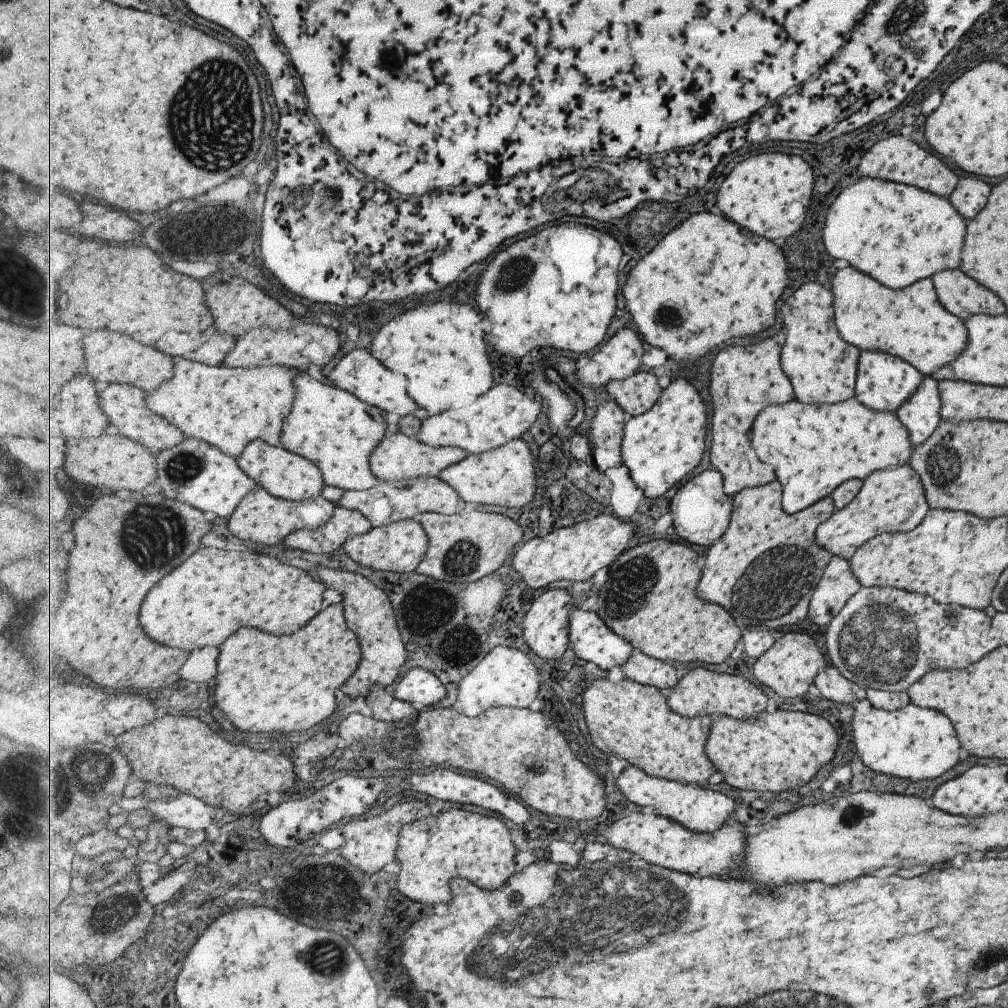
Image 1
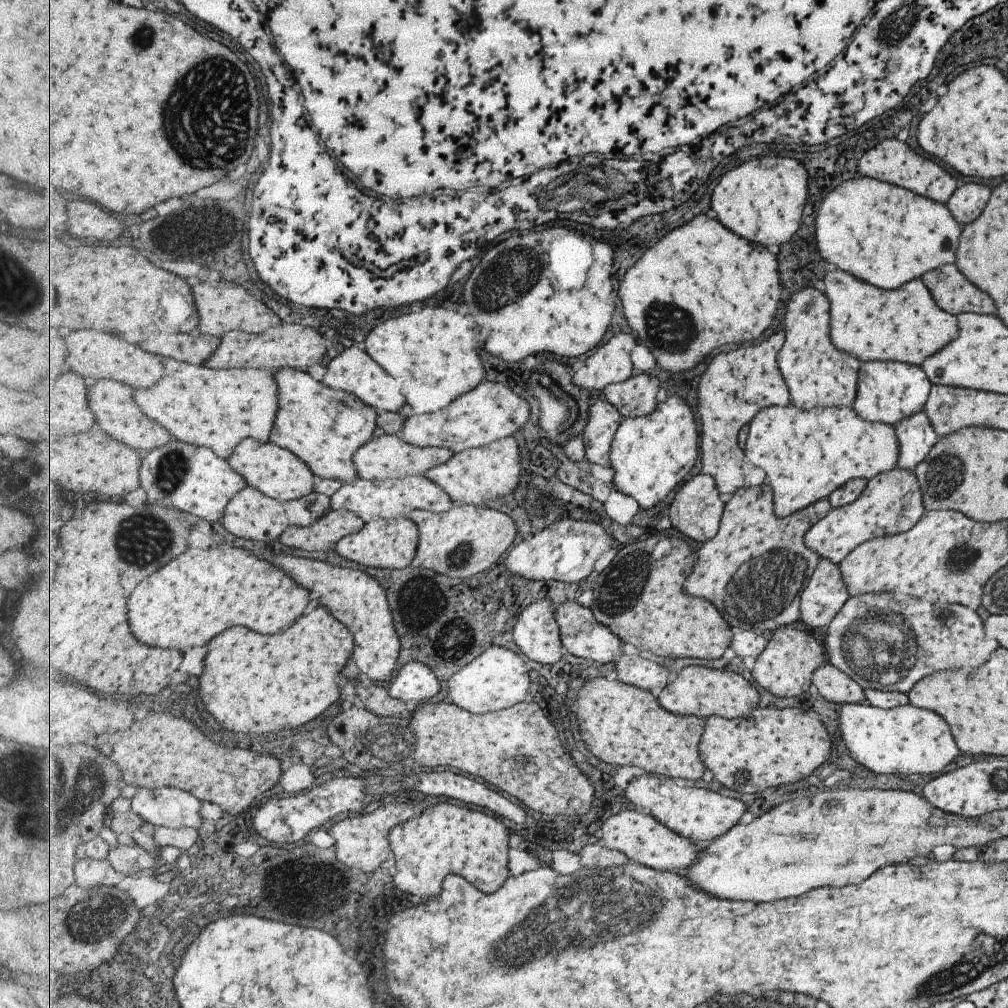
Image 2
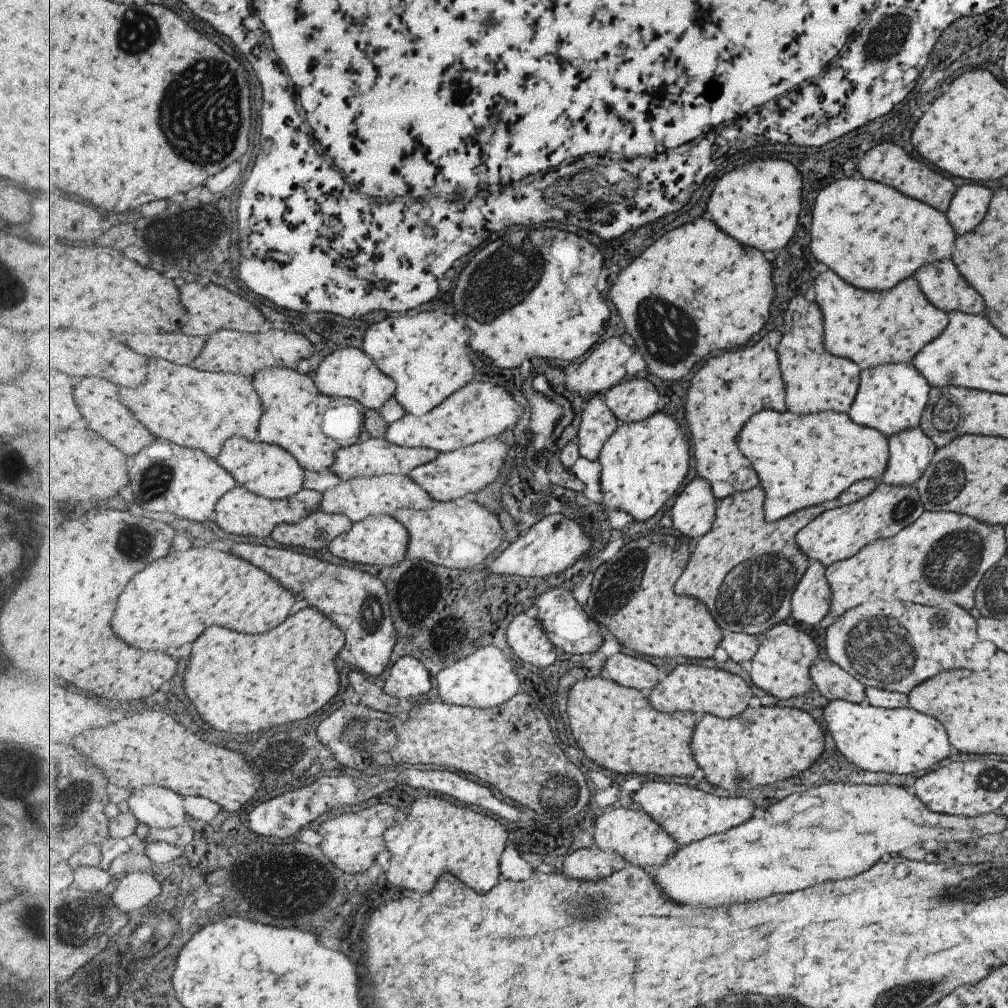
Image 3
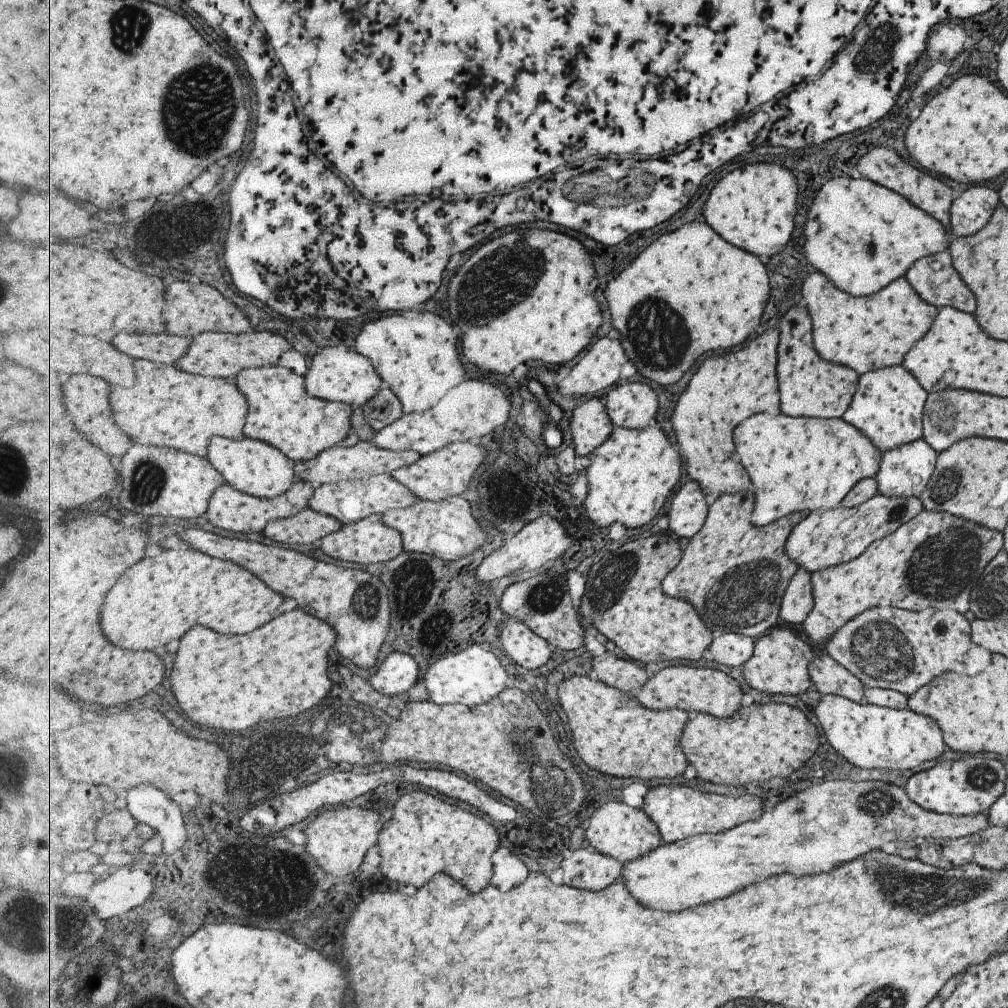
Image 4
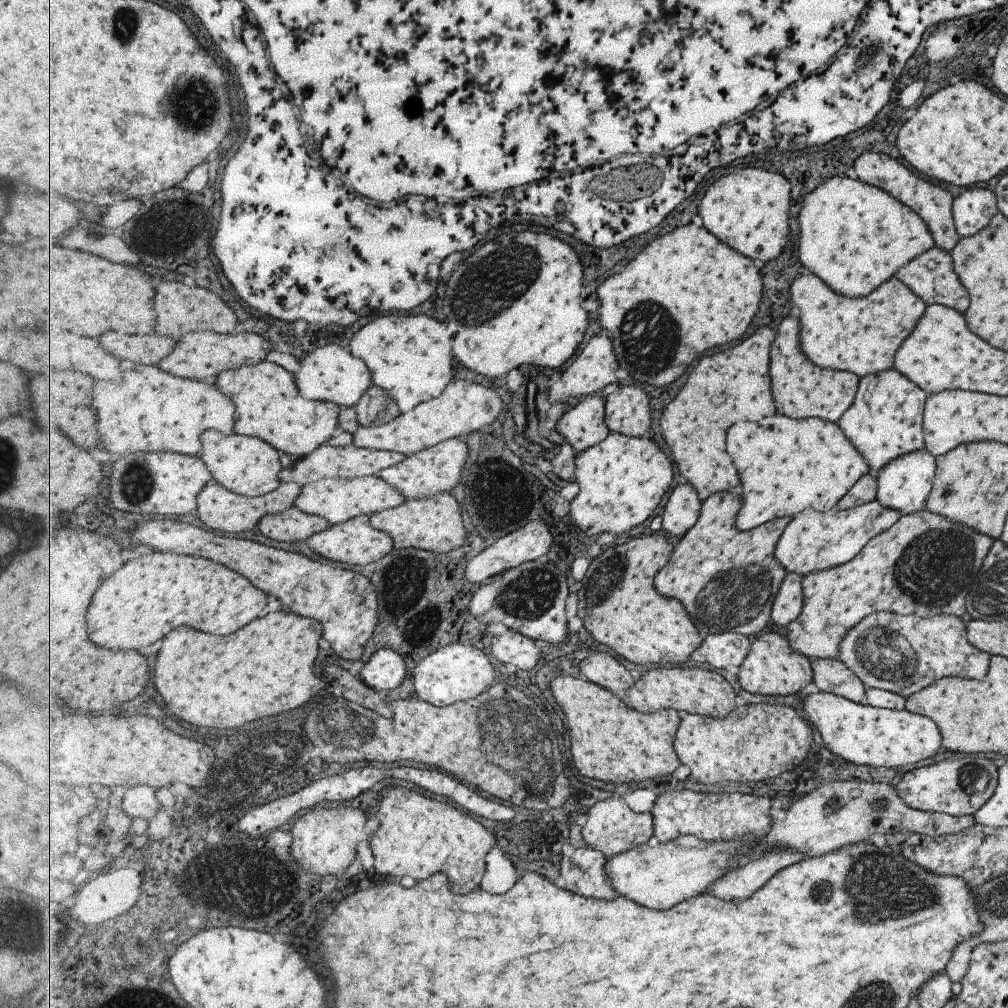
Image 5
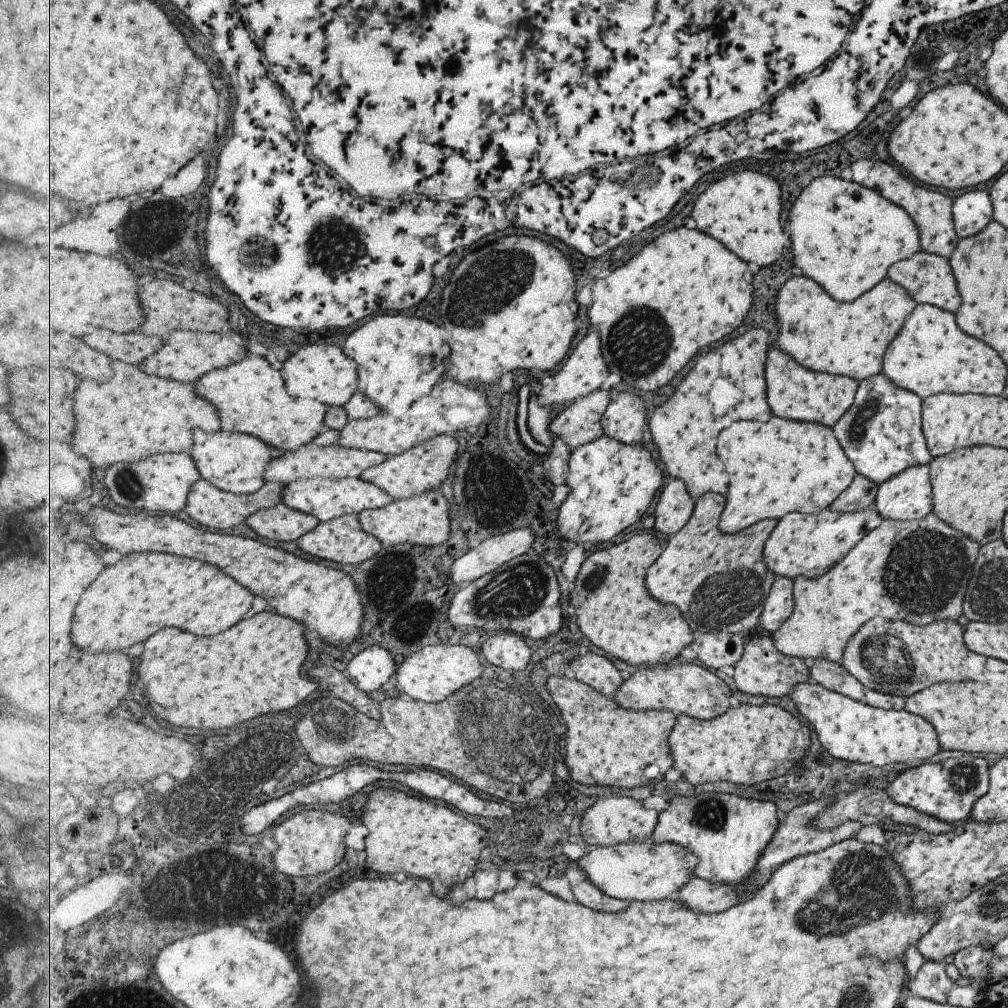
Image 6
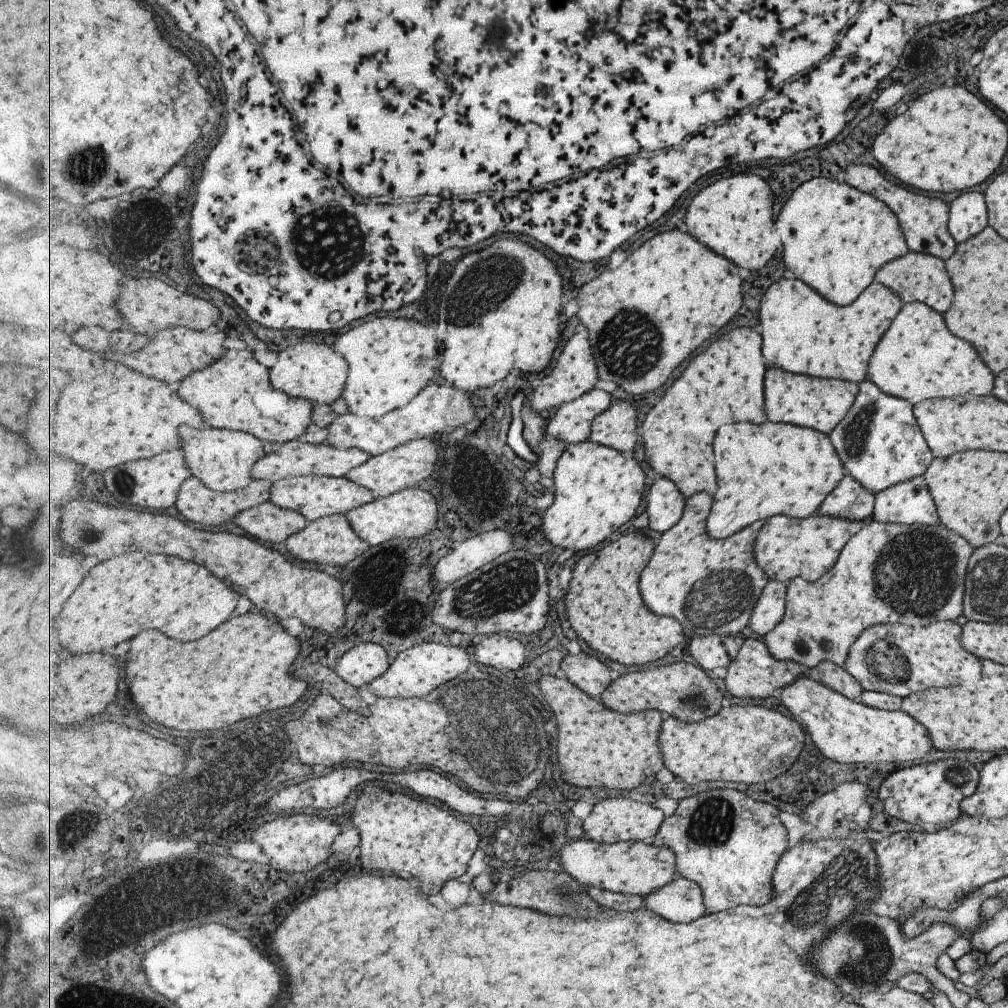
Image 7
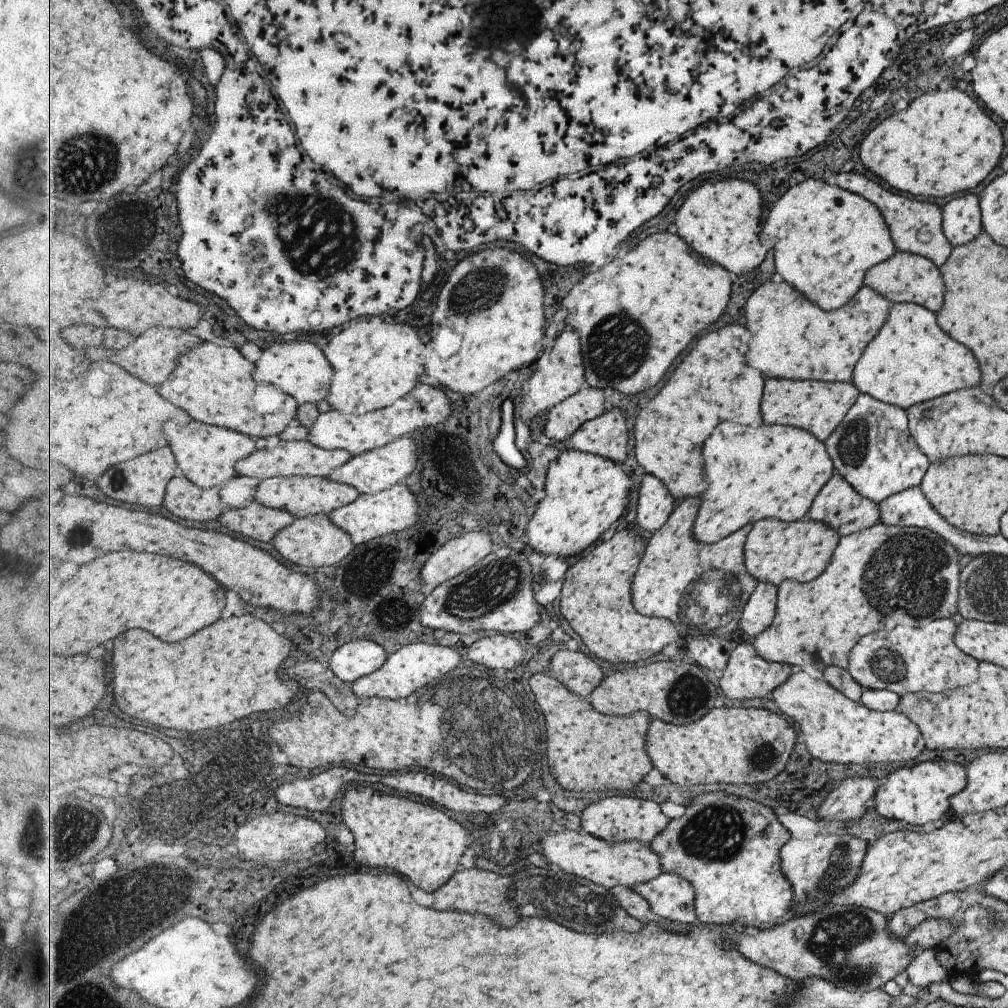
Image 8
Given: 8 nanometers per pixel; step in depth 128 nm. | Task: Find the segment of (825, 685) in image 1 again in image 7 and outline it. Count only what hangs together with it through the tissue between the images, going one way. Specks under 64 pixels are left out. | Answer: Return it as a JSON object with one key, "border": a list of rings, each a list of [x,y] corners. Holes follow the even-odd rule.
{"border":[[[821,661],[813,668],[804,668],[805,676],[814,679],[815,682],[826,684],[831,690],[846,695],[848,699],[857,701],[861,699],[859,682],[854,679],[843,667],[837,666],[831,661]]]}

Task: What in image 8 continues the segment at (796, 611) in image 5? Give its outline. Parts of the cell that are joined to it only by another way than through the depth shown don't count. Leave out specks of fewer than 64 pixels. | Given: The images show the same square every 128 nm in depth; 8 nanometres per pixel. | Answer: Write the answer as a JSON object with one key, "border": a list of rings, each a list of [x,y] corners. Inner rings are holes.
{"border":[[[760,582],[743,613],[740,629],[754,637],[769,630],[778,613],[778,600],[779,587],[769,582]]]}

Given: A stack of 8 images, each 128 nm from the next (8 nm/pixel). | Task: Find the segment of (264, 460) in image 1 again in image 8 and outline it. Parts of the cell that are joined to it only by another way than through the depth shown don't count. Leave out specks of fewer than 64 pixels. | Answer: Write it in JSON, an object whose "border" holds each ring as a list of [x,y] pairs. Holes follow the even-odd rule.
{"border":[[[192,420],[184,426],[167,421],[163,433],[173,452],[179,473],[203,489],[220,488],[239,475],[238,464],[258,451],[256,441],[243,432],[220,426],[209,426]]]}

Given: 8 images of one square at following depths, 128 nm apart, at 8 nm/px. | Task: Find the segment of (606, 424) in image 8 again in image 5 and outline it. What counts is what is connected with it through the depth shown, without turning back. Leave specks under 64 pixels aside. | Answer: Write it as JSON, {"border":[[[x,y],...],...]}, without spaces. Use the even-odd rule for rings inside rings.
{"border":[[[623,385],[607,395],[606,420],[612,432],[631,437],[645,436],[651,428],[651,400],[645,386]]]}

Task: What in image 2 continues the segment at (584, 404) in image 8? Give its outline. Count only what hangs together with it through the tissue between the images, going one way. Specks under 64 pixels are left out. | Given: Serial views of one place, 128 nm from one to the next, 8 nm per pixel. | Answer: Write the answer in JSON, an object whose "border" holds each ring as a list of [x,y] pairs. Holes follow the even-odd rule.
{"border":[[[599,400],[591,406],[588,424],[582,436],[587,461],[610,467],[613,442],[624,420],[621,412],[607,400]]]}

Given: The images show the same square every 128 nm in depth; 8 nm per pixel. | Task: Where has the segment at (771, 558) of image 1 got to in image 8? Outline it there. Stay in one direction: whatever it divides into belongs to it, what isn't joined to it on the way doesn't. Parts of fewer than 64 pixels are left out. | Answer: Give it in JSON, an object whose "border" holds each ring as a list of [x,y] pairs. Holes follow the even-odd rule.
{"border":[[[687,497],[671,514],[671,518],[661,530],[649,539],[646,553],[643,555],[642,565],[635,575],[634,600],[641,614],[649,617],[663,617],[671,619],[679,628],[689,630],[703,630],[711,626],[711,635],[721,637],[731,636],[735,628],[741,628],[741,618],[745,612],[751,596],[755,592],[758,579],[747,570],[746,544],[754,525],[744,526],[731,536],[713,544],[699,542],[695,538],[695,519],[699,510],[701,498]]]}

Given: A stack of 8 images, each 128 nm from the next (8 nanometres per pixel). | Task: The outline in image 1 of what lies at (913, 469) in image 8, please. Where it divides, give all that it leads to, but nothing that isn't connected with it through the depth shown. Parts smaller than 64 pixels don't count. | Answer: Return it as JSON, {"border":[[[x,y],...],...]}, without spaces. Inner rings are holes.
{"border":[[[861,352],[854,397],[875,412],[895,412],[919,388],[923,374],[901,358],[885,352]]]}

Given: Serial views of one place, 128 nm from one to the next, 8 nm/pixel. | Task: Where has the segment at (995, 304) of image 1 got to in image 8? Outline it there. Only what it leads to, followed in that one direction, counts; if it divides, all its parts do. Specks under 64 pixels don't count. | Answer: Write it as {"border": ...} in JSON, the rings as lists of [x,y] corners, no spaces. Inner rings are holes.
{"border":[[[895,251],[893,256],[881,261],[867,274],[867,288],[875,290],[891,303],[913,303],[937,312],[941,308],[941,296],[945,292],[941,273],[934,262],[909,252]]]}

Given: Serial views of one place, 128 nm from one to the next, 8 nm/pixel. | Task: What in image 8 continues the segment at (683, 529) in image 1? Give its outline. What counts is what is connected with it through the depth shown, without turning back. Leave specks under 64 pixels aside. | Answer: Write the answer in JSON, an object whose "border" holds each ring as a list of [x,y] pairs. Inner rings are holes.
{"border":[[[646,473],[640,483],[635,524],[655,533],[661,530],[675,512],[675,496],[661,478]]]}

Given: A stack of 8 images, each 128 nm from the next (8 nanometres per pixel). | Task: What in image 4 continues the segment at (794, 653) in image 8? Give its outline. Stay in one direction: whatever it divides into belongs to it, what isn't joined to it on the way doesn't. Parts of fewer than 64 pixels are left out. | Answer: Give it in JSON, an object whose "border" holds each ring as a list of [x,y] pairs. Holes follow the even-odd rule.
{"border":[[[922,510],[909,522],[904,522],[896,528],[895,532],[871,542],[869,548],[857,558],[842,565],[833,565],[813,572],[814,608],[802,624],[803,630],[813,644],[821,644],[823,640],[830,640],[848,621],[875,606],[901,608],[911,612],[923,608],[929,610],[949,608],[963,615],[968,610],[971,589],[980,580],[987,562],[995,558],[995,554],[1002,546],[1001,531],[979,526],[949,513]]]}

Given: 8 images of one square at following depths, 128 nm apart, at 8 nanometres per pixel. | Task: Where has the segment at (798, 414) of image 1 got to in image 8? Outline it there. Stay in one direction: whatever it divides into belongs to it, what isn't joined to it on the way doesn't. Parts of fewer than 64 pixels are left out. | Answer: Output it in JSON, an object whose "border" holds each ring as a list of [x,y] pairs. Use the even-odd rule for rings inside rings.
{"border":[[[723,422],[719,430],[707,440],[703,448],[703,460],[707,462],[707,486],[703,494],[703,510],[695,519],[695,538],[699,542],[713,544],[731,536],[747,524],[759,522],[763,518],[779,518],[783,522],[805,519],[807,508],[815,494],[836,472],[834,462],[826,450],[824,442],[819,442],[808,430],[793,426],[743,426],[735,422]]]}

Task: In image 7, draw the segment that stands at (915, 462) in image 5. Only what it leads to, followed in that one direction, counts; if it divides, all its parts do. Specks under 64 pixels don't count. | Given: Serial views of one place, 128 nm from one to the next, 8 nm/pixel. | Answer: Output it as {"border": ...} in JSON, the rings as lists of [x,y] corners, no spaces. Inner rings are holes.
{"border":[[[922,476],[874,494],[872,520],[881,523],[937,526],[934,502]]]}

